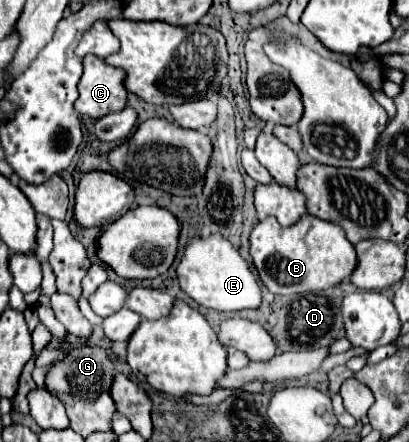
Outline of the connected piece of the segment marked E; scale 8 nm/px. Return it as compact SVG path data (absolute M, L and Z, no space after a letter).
M212 234L210 238L194 238L186 246L180 264L176 266L176 274L182 290L204 308L218 312L238 312L260 306L260 286L254 274L240 252L220 234Z

